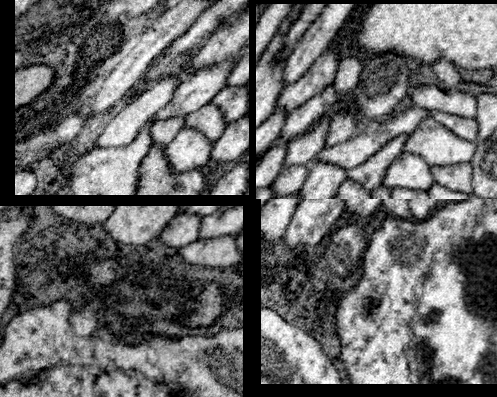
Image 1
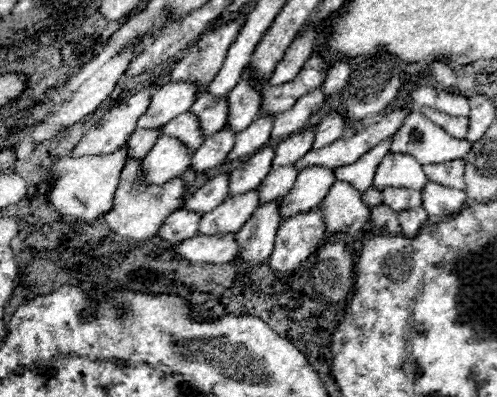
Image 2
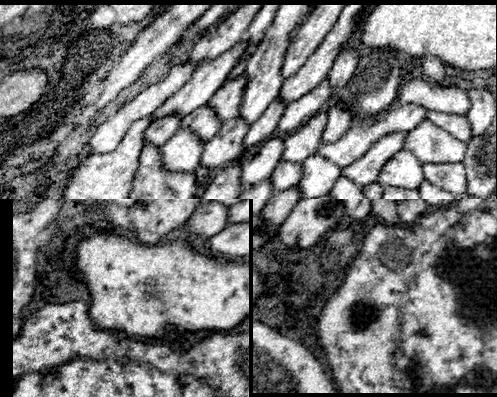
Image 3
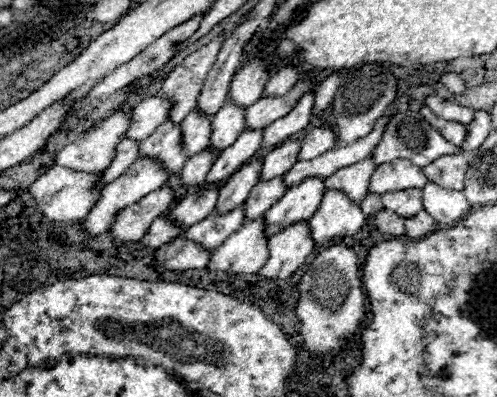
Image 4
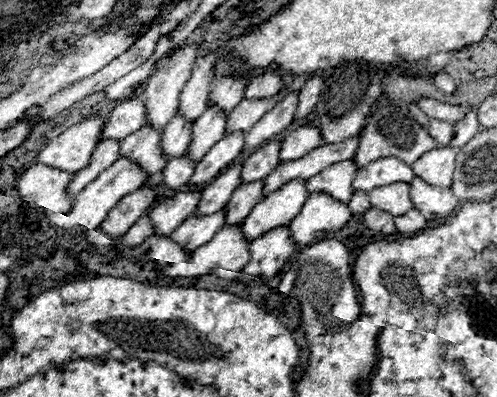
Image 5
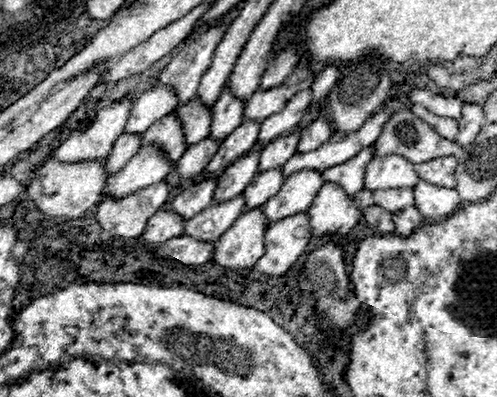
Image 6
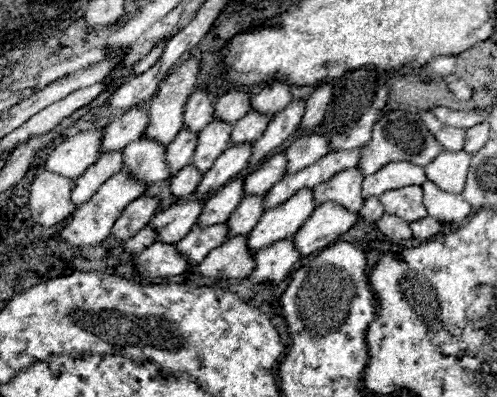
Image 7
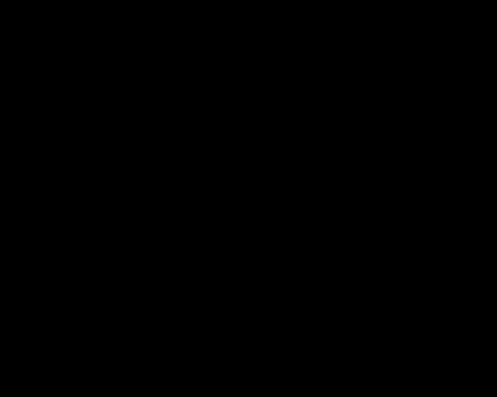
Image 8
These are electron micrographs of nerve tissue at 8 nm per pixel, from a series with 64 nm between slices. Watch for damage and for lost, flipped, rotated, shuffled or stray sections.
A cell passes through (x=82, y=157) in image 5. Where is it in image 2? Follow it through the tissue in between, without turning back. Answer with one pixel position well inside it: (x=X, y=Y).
(x=119, y=125)

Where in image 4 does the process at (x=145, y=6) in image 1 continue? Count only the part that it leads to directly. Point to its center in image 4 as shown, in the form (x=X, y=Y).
(x=115, y=4)

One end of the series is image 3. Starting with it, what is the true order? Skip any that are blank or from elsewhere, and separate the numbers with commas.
3, 1, 2, 6, 4, 5, 7

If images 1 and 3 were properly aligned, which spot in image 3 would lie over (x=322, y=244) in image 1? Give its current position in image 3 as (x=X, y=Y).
(x=314, y=252)

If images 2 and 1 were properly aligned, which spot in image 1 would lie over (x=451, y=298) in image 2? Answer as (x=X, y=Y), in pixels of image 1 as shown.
(x=463, y=285)

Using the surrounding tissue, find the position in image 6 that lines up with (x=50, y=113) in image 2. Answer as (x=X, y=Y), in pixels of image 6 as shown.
(x=42, y=111)

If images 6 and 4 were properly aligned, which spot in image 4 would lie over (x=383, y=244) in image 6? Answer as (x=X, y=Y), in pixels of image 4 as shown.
(x=391, y=246)

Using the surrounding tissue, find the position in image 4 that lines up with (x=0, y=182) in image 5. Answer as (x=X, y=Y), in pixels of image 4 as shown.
(x=11, y=186)

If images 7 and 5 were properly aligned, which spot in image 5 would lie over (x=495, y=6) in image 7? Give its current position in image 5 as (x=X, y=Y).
(x=483, y=2)

